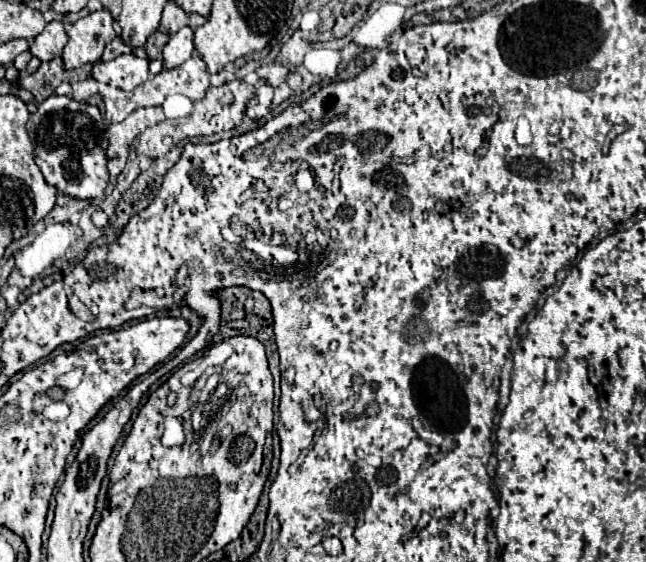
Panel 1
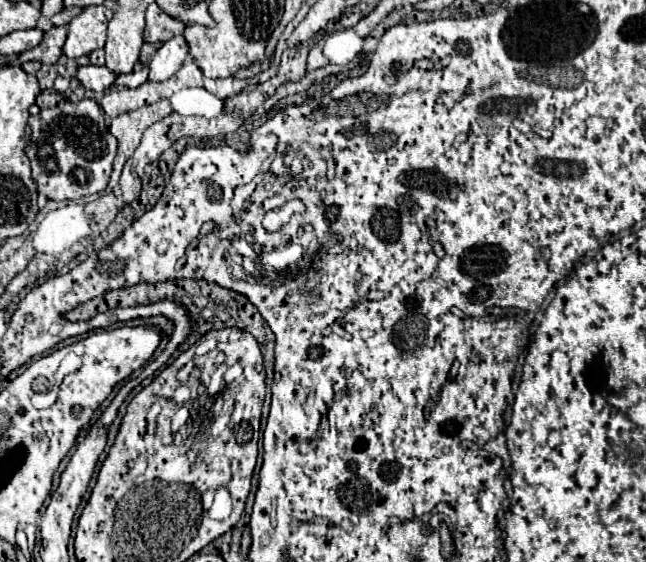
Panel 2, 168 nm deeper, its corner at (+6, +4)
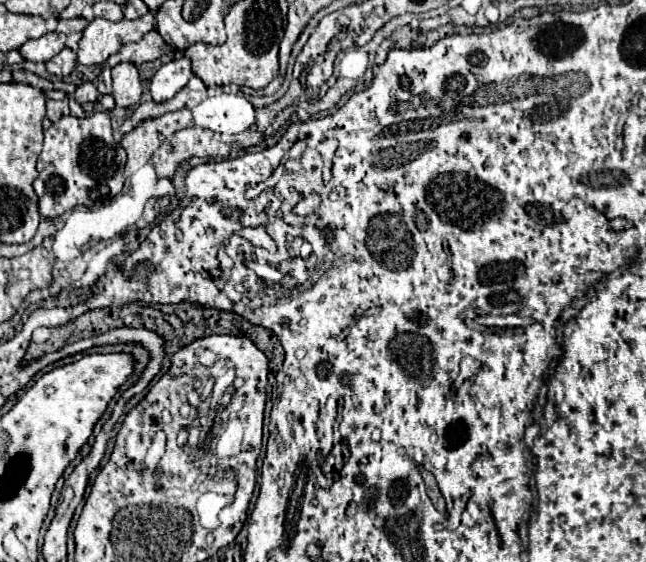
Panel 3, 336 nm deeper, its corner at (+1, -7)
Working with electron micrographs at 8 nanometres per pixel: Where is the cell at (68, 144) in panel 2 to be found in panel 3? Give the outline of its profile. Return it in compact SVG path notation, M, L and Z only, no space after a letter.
M93 113L89 117L73 117L65 115L59 121L55 121L47 131L45 131L45 141L43 141L43 151L37 159L37 171L39 177L35 179L33 187L35 193L39 195L39 213L43 217L59 217L65 211L85 205L85 207L103 207L109 203L111 197L115 197L121 187L123 187L123 167L125 167L125 151L123 147L113 139L111 133L111 123L107 113Z

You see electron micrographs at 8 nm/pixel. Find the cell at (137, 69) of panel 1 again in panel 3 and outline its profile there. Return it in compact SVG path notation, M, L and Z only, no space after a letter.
M85 81L83 85L79 85L77 87L77 91L75 91L75 101L77 103L87 103L87 101L91 101L91 103L95 103L99 97L101 97L101 93L99 93L99 89L95 87L95 83L91 83L91 81Z

